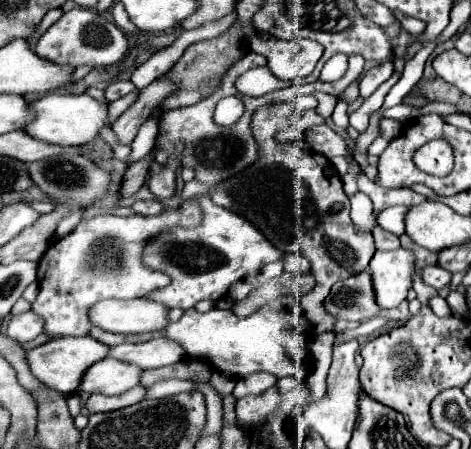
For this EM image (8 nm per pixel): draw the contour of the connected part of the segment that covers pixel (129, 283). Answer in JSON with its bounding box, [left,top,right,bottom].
[32,203,200,337]

